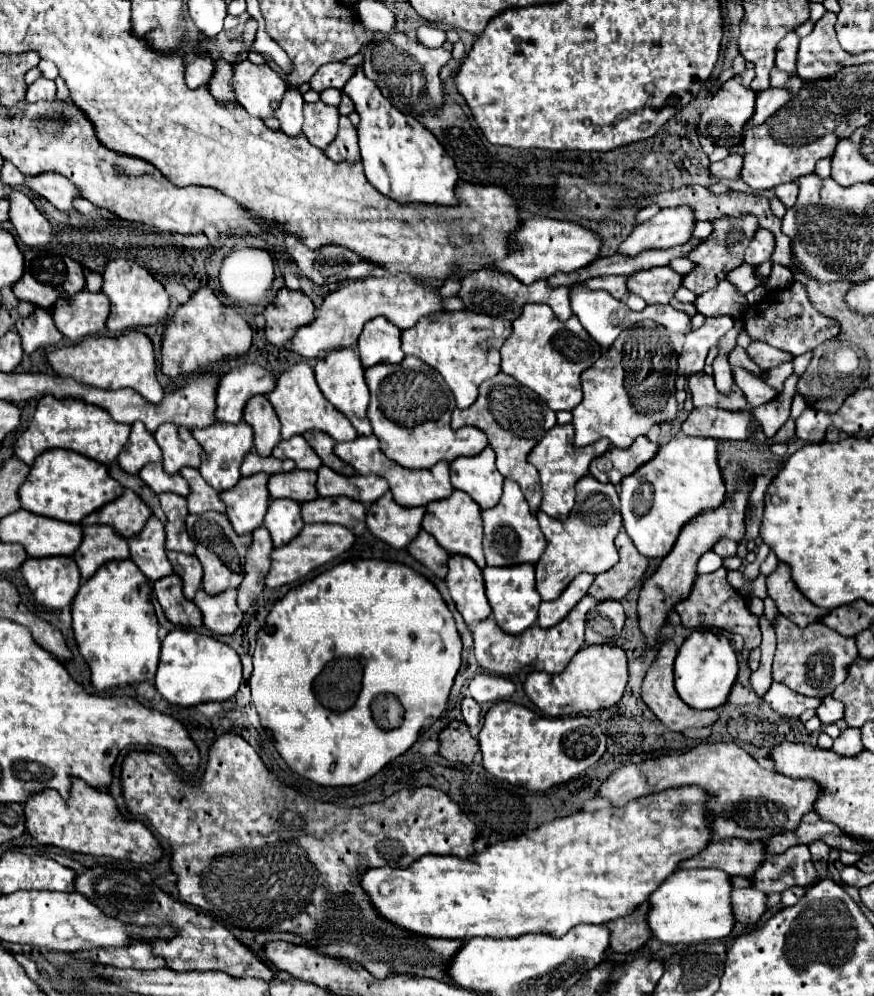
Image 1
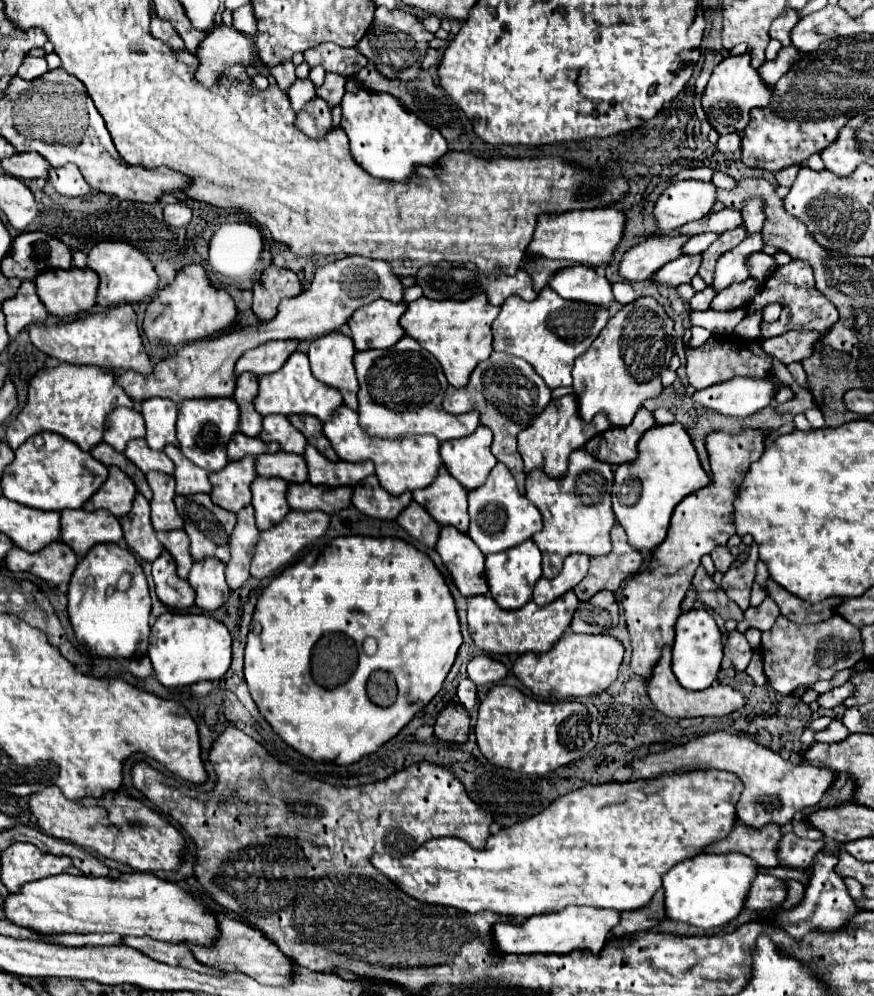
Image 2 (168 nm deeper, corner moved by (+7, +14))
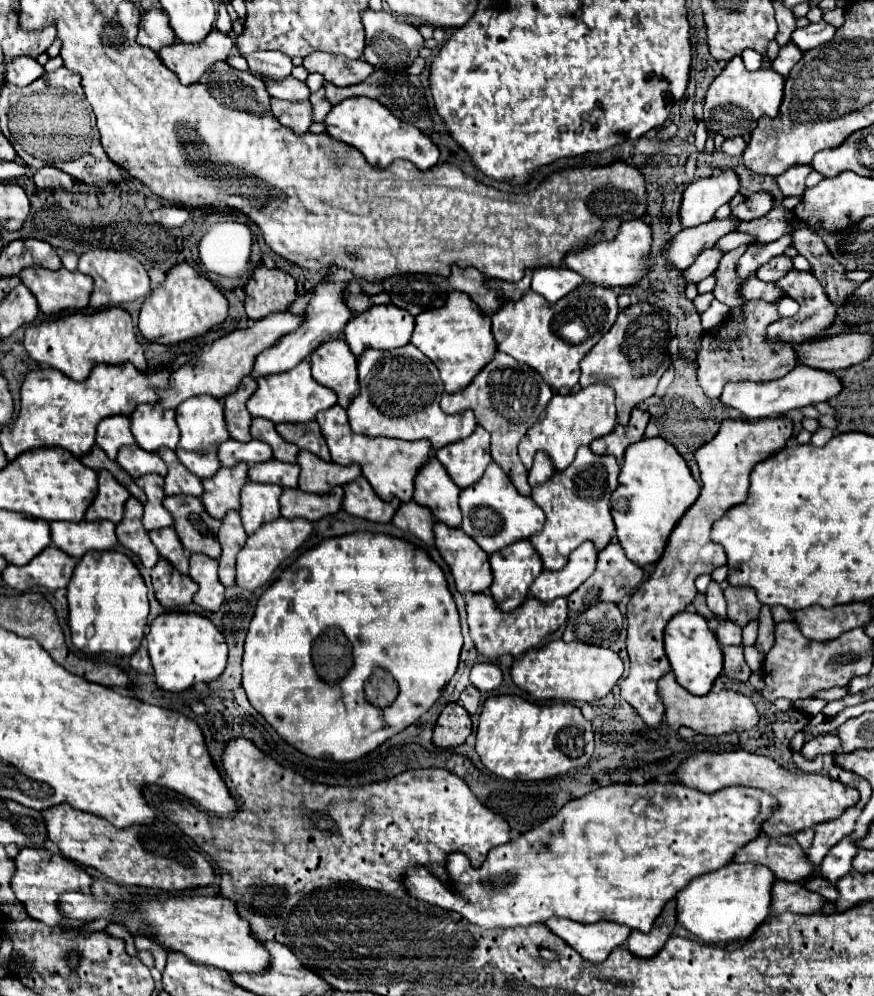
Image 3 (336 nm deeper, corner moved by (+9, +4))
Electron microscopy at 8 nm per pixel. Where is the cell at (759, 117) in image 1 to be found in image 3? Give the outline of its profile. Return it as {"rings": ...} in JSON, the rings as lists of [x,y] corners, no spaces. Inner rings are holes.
{"rings":[[[790,41],[788,45],[780,47],[778,57],[772,61],[772,69],[778,71],[782,77],[788,77],[790,69],[800,61],[800,57],[802,57],[802,51]]]}

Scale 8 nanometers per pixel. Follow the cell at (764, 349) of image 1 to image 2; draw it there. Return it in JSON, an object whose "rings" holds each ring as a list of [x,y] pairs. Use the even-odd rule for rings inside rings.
{"rings":[[[790,331],[786,335],[762,339],[760,347],[768,355],[772,355],[778,361],[782,361],[784,365],[788,365],[792,361],[802,361],[804,357],[808,357],[812,353],[812,349],[814,349],[814,343],[818,343],[820,339],[822,339],[822,335],[818,335],[818,333]]]}

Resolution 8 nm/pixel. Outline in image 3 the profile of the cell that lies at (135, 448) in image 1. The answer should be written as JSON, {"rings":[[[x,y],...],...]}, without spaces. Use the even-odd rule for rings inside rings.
{"rings":[[[112,415],[106,417],[100,425],[98,425],[98,433],[96,433],[96,445],[100,445],[108,459],[116,459],[116,453],[122,445],[132,445],[134,443],[134,435],[130,431],[130,419],[126,415]]]}

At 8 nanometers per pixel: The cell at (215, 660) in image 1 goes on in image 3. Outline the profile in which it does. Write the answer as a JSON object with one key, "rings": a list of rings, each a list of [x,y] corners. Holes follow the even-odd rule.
{"rings":[[[168,611],[158,615],[150,623],[146,649],[154,665],[156,683],[164,691],[184,691],[198,681],[208,683],[218,679],[226,667],[228,657],[224,635],[208,617],[192,611]]]}

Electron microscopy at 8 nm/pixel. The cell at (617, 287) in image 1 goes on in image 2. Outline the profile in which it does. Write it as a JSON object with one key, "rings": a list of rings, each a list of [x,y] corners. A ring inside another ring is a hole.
{"rings":[[[686,237],[646,239],[624,253],[618,267],[618,275],[628,283],[650,279],[654,269],[680,257],[680,249],[684,243],[686,243]]]}

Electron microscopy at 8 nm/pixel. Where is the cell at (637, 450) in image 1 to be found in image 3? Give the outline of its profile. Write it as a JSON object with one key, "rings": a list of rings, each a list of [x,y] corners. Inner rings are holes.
{"rings":[[[634,409],[632,415],[630,415],[630,421],[628,425],[620,427],[616,425],[606,437],[600,437],[596,441],[590,443],[590,449],[598,455],[614,455],[616,459],[622,459],[624,457],[624,451],[642,439],[644,435],[644,429],[650,421],[650,413],[644,411],[644,409]]]}

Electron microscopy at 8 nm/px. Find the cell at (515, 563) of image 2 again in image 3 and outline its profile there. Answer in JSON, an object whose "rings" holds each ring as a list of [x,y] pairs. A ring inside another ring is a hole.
{"rings":[[[522,539],[520,543],[512,543],[512,547],[504,547],[504,551],[496,551],[496,555],[490,557],[490,565],[494,573],[490,593],[502,611],[512,611],[522,605],[528,597],[530,583],[544,569],[530,539]]]}

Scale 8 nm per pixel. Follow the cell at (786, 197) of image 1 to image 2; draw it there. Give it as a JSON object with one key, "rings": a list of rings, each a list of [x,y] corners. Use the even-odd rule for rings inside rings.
{"rings":[[[792,165],[790,169],[782,169],[782,173],[776,173],[776,181],[778,185],[784,185],[784,187],[792,187],[796,175],[798,175],[798,165]]]}

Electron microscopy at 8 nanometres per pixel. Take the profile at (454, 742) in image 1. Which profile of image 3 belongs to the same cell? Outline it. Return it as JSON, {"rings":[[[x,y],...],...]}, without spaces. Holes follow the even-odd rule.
{"rings":[[[450,703],[440,713],[432,741],[438,747],[456,747],[466,741],[466,737],[472,733],[472,721],[468,711],[460,707],[458,703]]]}

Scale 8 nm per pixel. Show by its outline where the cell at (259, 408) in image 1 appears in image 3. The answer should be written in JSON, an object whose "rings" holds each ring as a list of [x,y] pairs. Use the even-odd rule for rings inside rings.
{"rings":[[[244,377],[240,387],[228,395],[224,399],[224,419],[226,419],[226,429],[230,433],[232,439],[248,443],[250,437],[250,423],[252,423],[252,415],[248,415],[246,409],[246,401],[250,399],[250,395],[258,389],[256,379],[254,377]]]}

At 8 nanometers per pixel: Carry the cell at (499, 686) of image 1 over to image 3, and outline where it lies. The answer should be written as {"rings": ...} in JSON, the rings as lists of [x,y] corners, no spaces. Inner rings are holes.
{"rings":[[[478,663],[478,665],[472,667],[470,681],[472,681],[472,685],[478,691],[486,693],[486,691],[492,691],[492,689],[500,687],[502,671],[496,665],[492,665],[492,663]]]}

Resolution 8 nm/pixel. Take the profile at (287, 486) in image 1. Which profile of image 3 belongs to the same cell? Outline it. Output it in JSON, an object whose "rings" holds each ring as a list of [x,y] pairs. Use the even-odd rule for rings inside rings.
{"rings":[[[276,459],[254,463],[248,471],[248,477],[256,483],[276,483],[280,487],[298,487],[300,467],[296,463],[282,463]]]}

